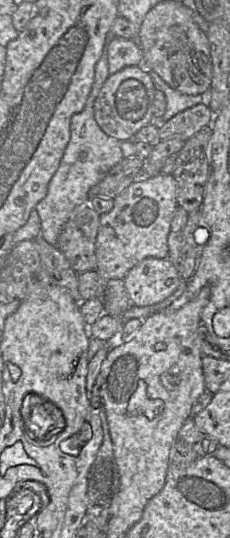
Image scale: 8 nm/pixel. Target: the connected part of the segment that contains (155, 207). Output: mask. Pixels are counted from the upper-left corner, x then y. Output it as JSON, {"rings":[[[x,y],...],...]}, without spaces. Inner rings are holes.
{"rings":[[[171,174],[133,181],[114,198],[111,211],[100,215],[95,245],[96,271],[105,282],[123,280],[132,268],[148,257],[168,258],[168,236],[177,206],[177,182]]]}

